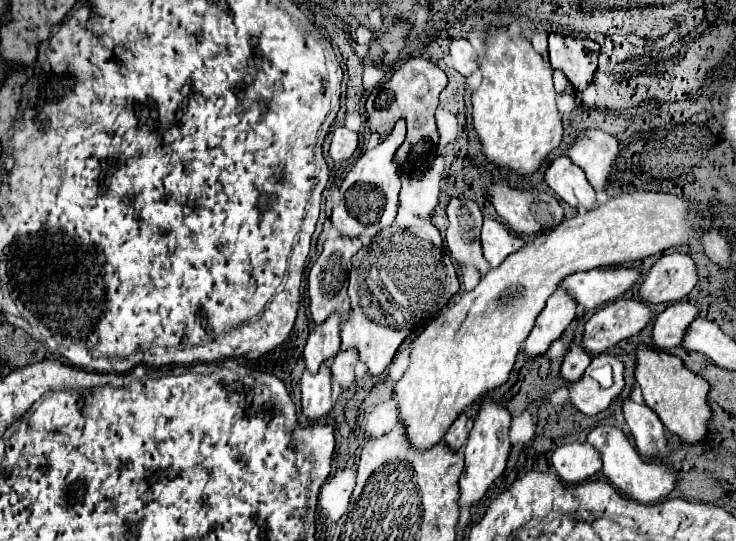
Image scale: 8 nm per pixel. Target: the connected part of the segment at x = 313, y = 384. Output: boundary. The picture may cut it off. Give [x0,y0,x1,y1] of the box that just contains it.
[300,362,332,420]

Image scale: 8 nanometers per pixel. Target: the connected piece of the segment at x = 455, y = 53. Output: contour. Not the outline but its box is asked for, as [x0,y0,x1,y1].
[450,38,478,76]

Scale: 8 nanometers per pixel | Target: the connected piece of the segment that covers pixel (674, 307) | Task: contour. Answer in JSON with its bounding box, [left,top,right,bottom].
[652,302,700,350]

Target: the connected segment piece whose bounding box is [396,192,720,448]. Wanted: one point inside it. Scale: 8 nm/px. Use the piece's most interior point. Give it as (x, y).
(470, 348)

